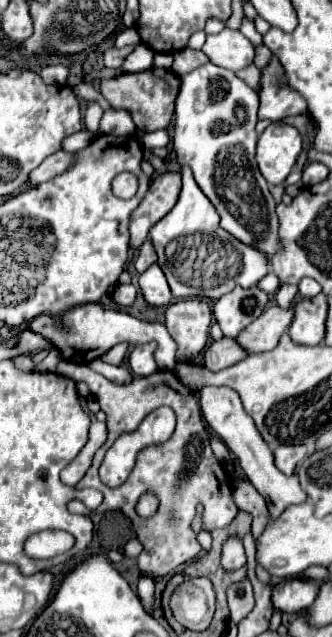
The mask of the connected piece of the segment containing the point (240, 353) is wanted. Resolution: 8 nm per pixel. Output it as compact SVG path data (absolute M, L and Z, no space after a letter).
M222 336L220 340L212 342L206 350L204 350L204 366L208 366L208 370L218 372L224 370L240 360L244 360L248 354L232 340Z

